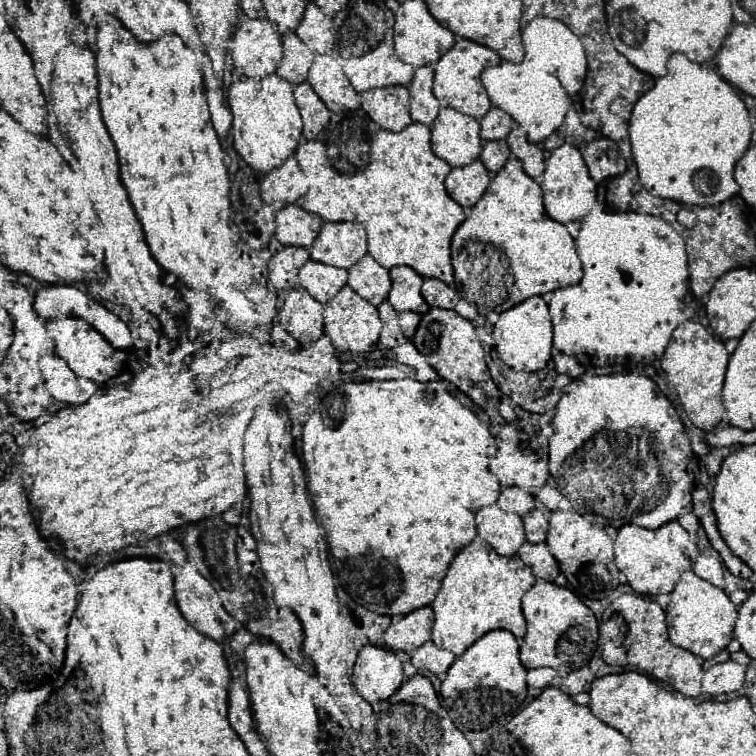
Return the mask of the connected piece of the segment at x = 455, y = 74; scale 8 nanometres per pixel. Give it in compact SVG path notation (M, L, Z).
M457 37L455 45L437 61L437 69L435 69L435 83L433 83L433 95L435 99L445 107L453 107L465 115L471 117L479 117L483 115L491 101L485 93L485 87L481 83L481 71L489 64L494 63L494 52L485 45L465 39L465 37Z

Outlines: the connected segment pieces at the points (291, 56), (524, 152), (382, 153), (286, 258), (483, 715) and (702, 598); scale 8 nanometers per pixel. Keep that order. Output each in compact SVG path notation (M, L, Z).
M285 33L283 35L283 61L279 63L275 75L295 85L307 77L311 63L313 63L313 55L305 47L305 43L295 33Z
M513 125L513 129L509 129L505 141L509 145L511 155L515 155L523 163L523 171L529 177L539 177L545 171L543 167L545 159L543 159L541 149L529 141L527 133L519 125Z
M357 107L357 109L337 109L337 111L333 111L333 113L329 115L329 121L325 121L325 125L321 127L321 133L317 133L315 139L309 139L309 141L305 141L305 143L299 143L299 145L295 147L295 151L293 151L295 161L297 161L297 165L301 167L301 171L305 173L307 181L313 181L313 193L305 193L305 195L299 199L299 205L303 207L303 203L305 203L305 209L307 209L309 213L321 215L323 221L357 221L357 223L365 225L365 231L367 231L367 251L369 251L369 255L371 255L379 265L383 265L383 267L387 267L387 269L391 269L391 267L395 267L395 265L409 265L409 267L413 267L421 277L437 277L437 279L441 279L441 281L445 281L447 284L452 284L454 282L454 274L451 265L451 235L453 235L453 231L457 229L457 225L465 219L465 209L463 209L457 201L453 201L453 199L447 195L443 181L445 181L445 177L447 177L447 173L449 173L451 167L449 167L443 159L437 159L437 157L431 153L431 147L429 147L429 145L431 145L431 129L429 129L427 125L423 125L423 123L411 123L411 125L405 127L403 131L391 133L391 131L387 131L387 129L377 127L377 125L365 115L365 111L363 111L361 107Z
M281 247L269 261L269 279L277 291L299 287L299 267L309 259L307 247Z
M505 629L483 633L465 653L455 657L441 683L449 719L467 731L505 727L521 711L525 691L525 667L519 661L517 637Z
M685 573L683 579L675 585L671 593L671 603L665 609L667 613L667 627L671 641L693 653L695 657L709 659L717 651L721 651L727 641L731 639L731 627L735 619L735 605L727 599L723 591L709 585L707 581L699 579L695 573Z

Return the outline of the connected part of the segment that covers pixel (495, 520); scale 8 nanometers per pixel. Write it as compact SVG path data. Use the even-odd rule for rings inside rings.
M487 505L477 509L477 535L493 553L513 555L523 541L521 517L499 509L497 505Z

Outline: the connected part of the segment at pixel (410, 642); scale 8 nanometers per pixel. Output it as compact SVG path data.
M429 605L421 607L393 621L385 631L385 643L393 651L413 653L431 639L431 625L433 625L433 609Z

